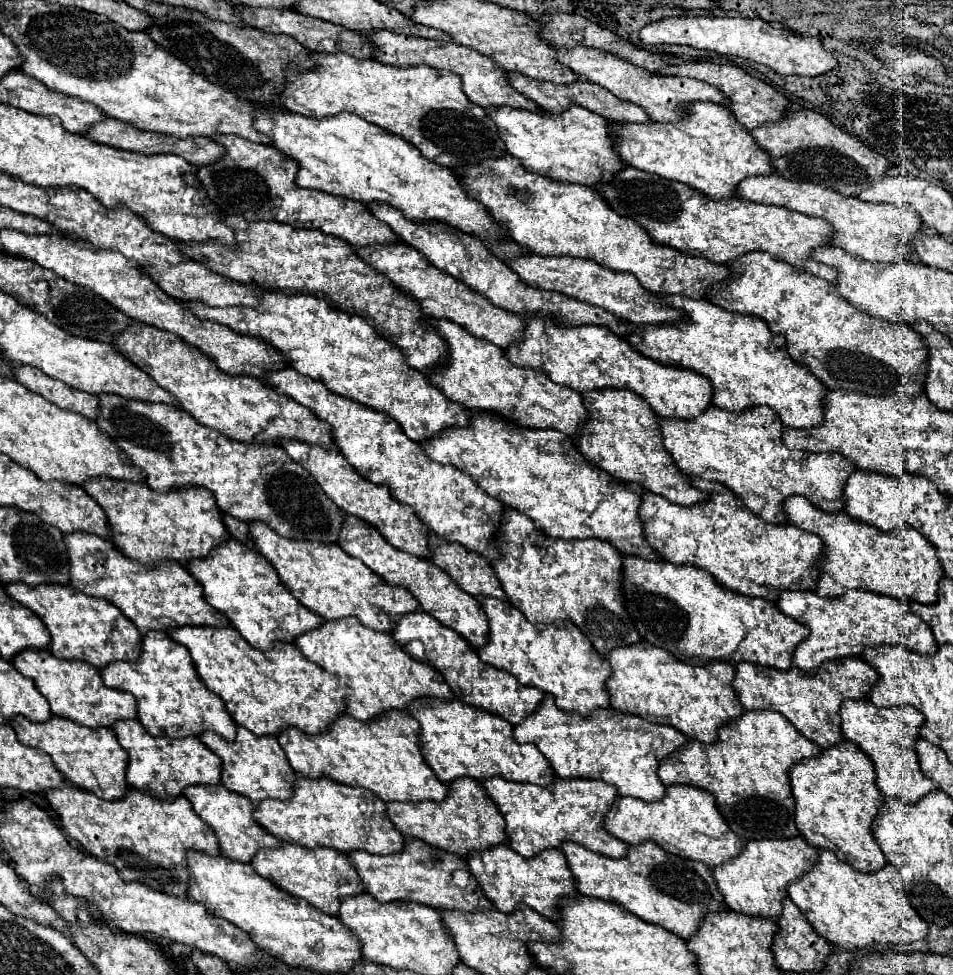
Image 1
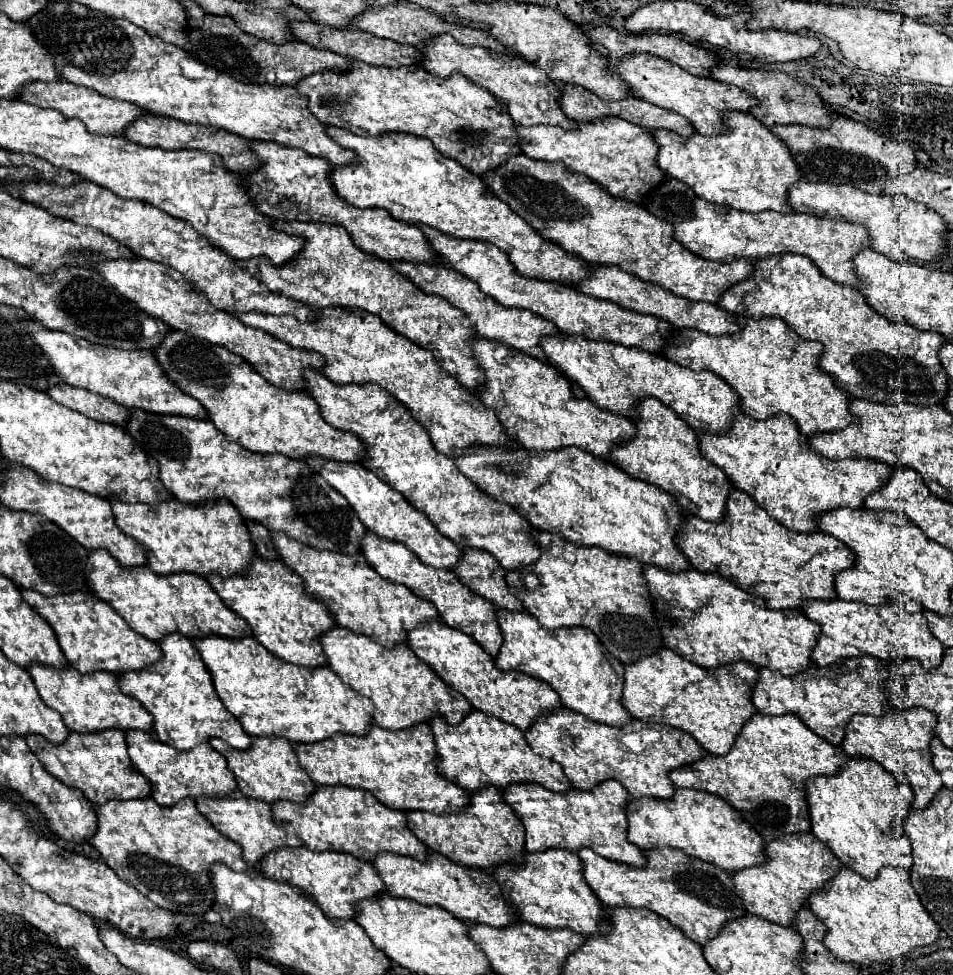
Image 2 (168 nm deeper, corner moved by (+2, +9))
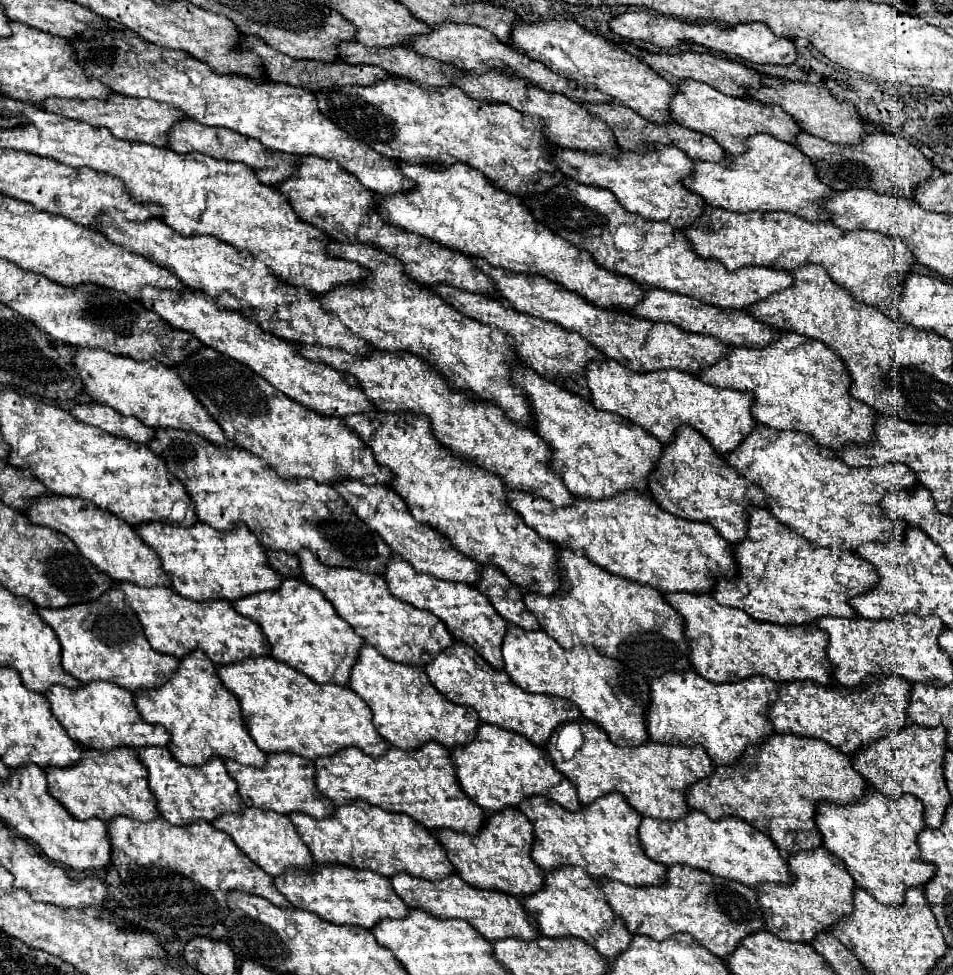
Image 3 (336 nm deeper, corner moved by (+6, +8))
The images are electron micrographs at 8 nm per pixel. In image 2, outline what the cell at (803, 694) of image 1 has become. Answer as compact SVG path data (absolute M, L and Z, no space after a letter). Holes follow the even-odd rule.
M869 655L849 657L843 663L835 663L823 669L811 665L793 677L785 677L765 667L757 671L759 671L759 679L753 687L751 701L759 713L763 715L795 713L811 731L815 731L819 737L827 739L833 745L841 745L845 737L845 727L855 713L881 715L885 711L891 711L891 703L883 691L887 669L885 663L877 657L869 657Z

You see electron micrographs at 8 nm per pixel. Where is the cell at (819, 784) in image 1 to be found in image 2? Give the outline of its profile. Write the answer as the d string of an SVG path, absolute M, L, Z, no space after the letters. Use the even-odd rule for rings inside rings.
M849 759L835 775L817 775L805 781L811 831L823 841L837 859L863 875L875 879L881 867L895 865L911 869L911 843L907 837L891 837L891 823L901 819L911 809L913 791L907 781L897 785L895 777L871 759Z

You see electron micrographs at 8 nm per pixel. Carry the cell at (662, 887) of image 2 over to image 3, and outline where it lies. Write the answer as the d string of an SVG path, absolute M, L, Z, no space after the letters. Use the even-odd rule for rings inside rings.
M675 864L667 868L667 882L655 888L631 888L623 882L607 878L601 878L599 884L613 912L627 922L631 934L649 936L661 942L671 934L687 932L719 958L727 958L749 932L759 932L765 928L763 910L757 902L755 890L689 866Z

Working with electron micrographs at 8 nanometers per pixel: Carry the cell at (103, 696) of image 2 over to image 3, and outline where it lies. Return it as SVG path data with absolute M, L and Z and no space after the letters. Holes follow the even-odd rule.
M91 682L77 690L69 690L57 684L49 692L45 692L45 696L51 702L51 712L63 724L67 734L85 748L113 750L121 746L145 748L169 744L169 734L165 732L165 728L147 724L135 708L133 694L125 692L125 688L117 688L117 684Z

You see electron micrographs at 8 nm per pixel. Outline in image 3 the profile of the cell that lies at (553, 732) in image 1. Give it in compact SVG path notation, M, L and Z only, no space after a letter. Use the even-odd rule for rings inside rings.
M579 720L583 732L583 748L569 760L565 760L555 748L557 734L551 736L547 750L555 762L555 768L565 774L573 786L577 788L577 796L581 804L591 804L599 796L619 792L625 800L643 816L657 820L677 820L689 814L689 806L685 800L685 792L691 784L711 776L713 762L701 746L671 746L671 744L655 744L647 742L637 748L617 748L607 732L589 720Z

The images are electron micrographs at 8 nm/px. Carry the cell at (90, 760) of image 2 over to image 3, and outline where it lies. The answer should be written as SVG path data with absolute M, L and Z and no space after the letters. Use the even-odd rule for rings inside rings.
M115 748L109 752L99 752L99 750L83 750L81 762L71 768L49 768L47 780L49 780L49 794L57 798L57 802L63 804L65 810L77 820L89 820L89 818L99 818L103 822L109 822L115 816L129 816L141 822L151 822L155 820L161 812L157 812L157 800L151 794L147 786L147 768L139 762L139 752L133 748Z

